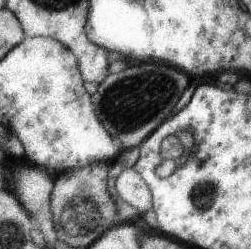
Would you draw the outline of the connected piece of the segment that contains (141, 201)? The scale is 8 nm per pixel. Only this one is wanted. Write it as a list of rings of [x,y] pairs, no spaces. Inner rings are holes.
[[[134,167],[124,168],[122,173],[117,175],[115,187],[119,197],[141,213],[153,207],[151,189]]]

